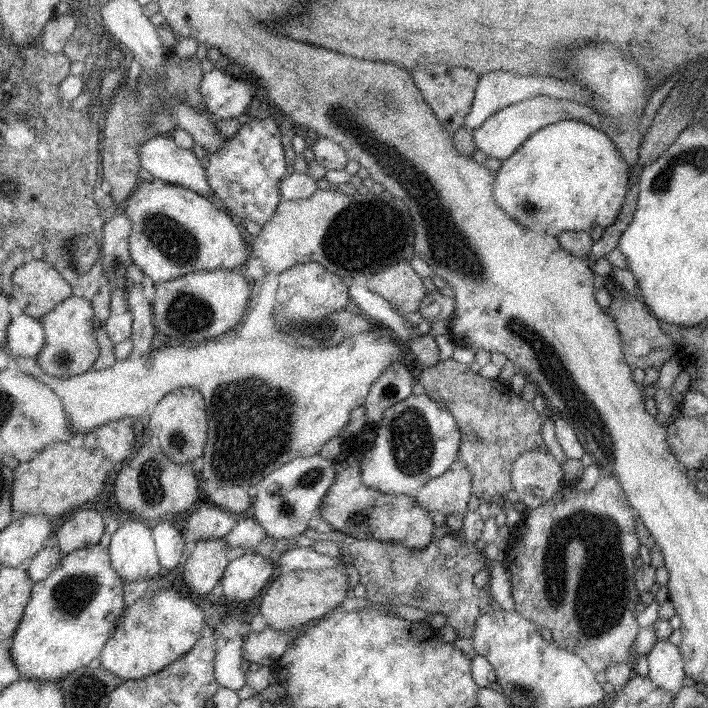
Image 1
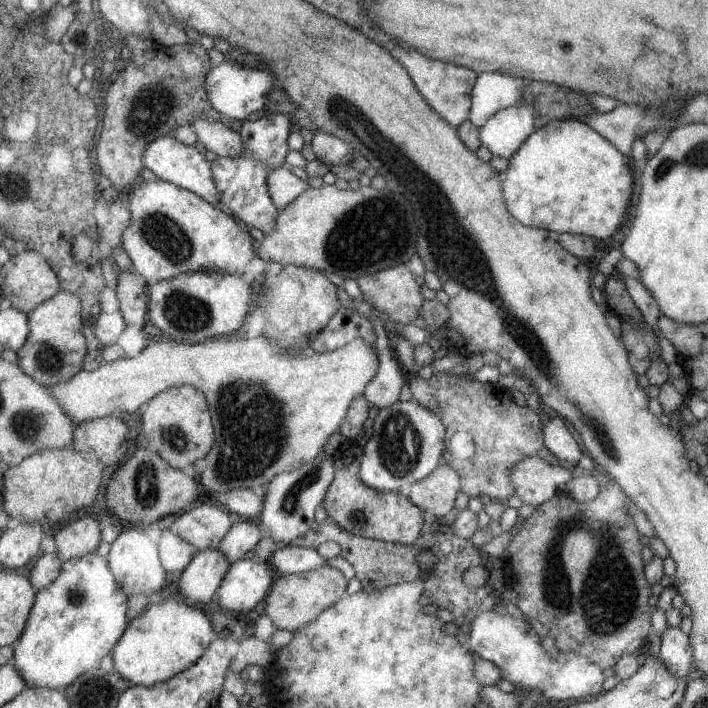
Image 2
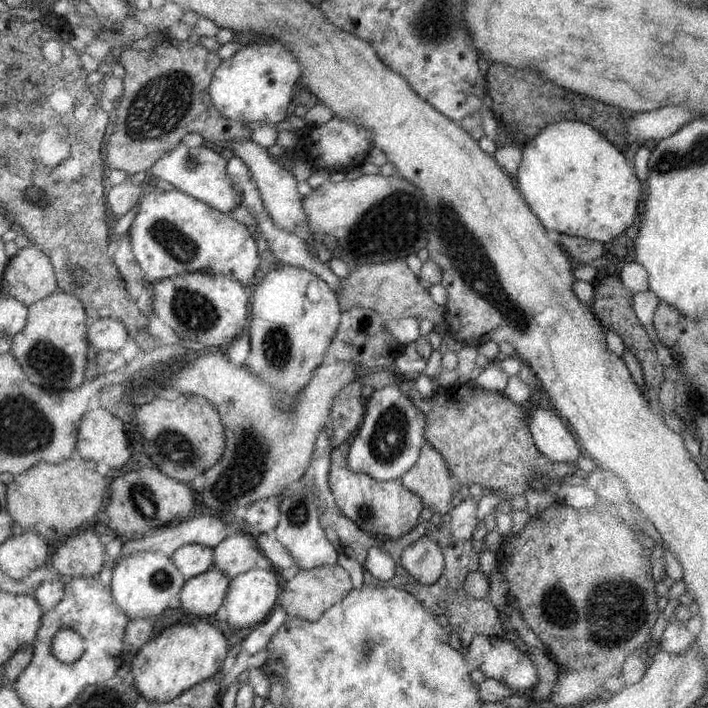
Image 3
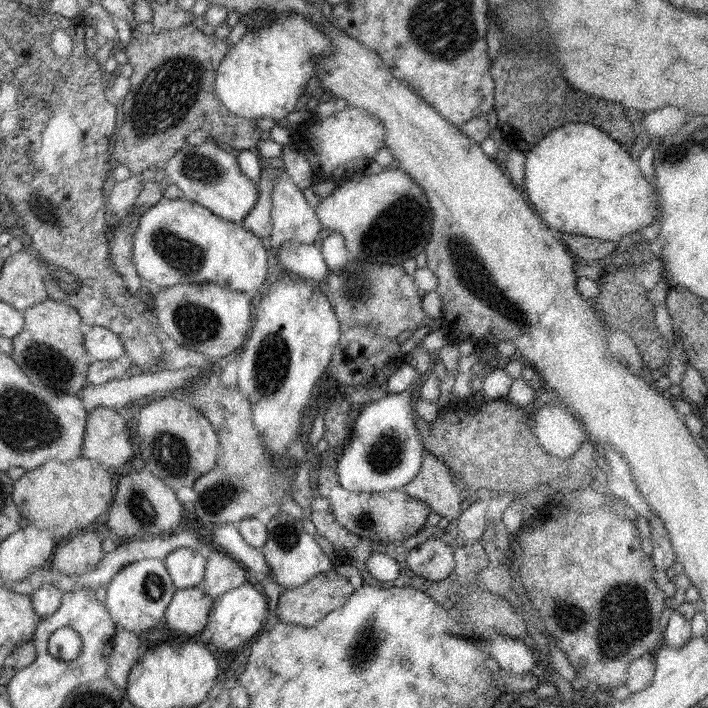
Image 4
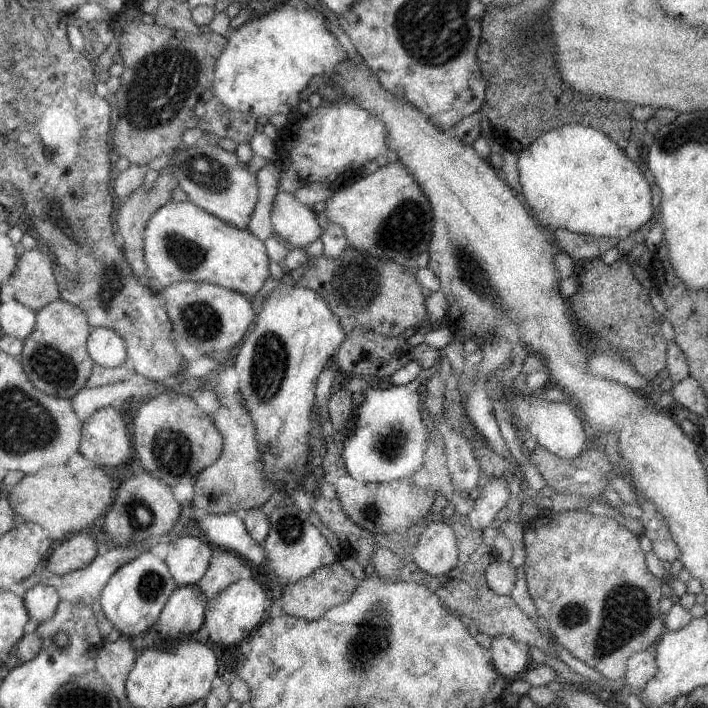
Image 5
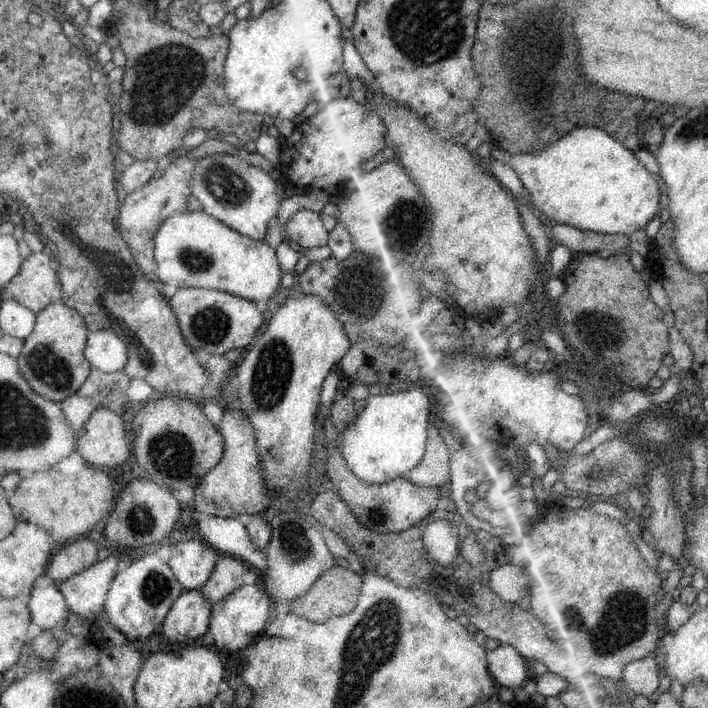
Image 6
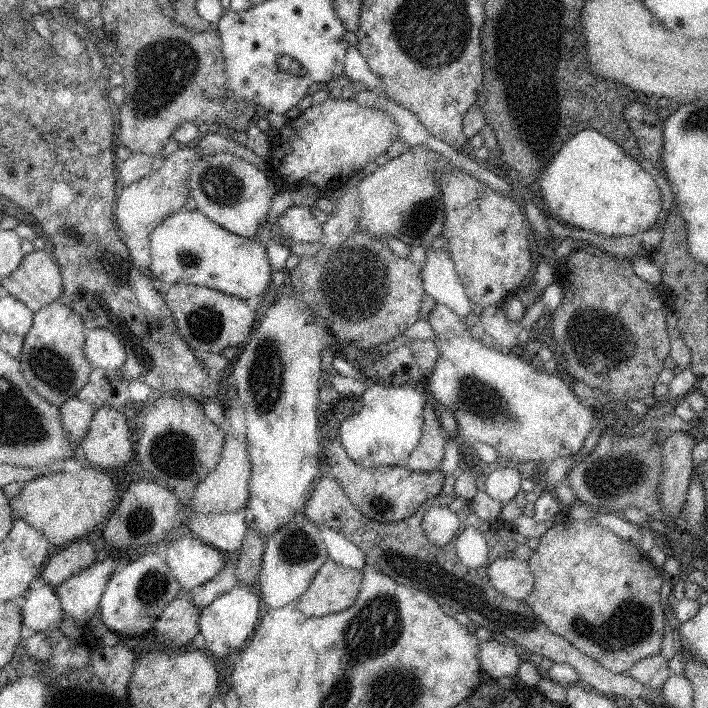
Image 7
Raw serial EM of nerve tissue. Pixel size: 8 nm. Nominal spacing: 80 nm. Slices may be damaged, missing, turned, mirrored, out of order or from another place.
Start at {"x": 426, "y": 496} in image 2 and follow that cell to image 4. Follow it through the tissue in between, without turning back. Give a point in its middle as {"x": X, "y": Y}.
{"x": 434, "y": 485}

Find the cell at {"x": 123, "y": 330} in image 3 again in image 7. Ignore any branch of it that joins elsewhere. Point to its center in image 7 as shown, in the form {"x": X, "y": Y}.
{"x": 106, "y": 350}

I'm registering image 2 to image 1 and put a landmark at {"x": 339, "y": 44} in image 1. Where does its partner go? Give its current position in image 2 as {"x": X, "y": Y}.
{"x": 343, "y": 43}

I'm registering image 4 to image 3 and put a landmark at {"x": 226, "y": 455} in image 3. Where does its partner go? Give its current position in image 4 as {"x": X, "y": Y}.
{"x": 217, "y": 462}

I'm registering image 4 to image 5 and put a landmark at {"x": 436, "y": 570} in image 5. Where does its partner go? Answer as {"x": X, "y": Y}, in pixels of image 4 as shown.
{"x": 435, "y": 573}

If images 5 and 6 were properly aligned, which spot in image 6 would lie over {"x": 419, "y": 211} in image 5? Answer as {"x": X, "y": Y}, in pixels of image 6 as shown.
{"x": 415, "y": 210}

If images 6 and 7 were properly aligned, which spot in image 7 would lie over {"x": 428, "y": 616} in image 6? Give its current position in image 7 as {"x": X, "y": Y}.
{"x": 425, "y": 612}

